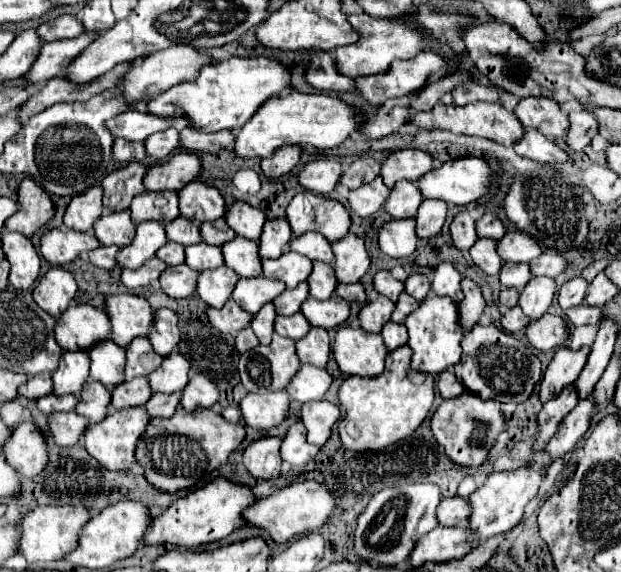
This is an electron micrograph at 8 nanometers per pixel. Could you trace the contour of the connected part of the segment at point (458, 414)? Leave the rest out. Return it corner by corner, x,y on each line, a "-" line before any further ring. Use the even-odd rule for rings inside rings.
465,391
455,399
443,401
431,417
431,431
437,443
445,449
451,461
465,467
479,467
481,463
485,463
489,449
493,447
497,435
501,433
501,425
503,417
499,411
499,403
483,401
475,397
475,393
471,391

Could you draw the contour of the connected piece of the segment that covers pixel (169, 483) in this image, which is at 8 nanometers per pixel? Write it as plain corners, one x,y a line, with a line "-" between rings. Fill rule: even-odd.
179,407
173,417
153,417
135,447
135,459
143,467
145,479
161,491
173,493
195,487
205,475
221,467
229,453
241,445
245,429
239,423
229,423
211,409
185,411

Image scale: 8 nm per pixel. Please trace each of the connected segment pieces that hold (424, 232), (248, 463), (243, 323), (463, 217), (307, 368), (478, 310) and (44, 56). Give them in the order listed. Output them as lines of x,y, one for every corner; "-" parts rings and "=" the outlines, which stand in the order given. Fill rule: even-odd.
425,199
419,205
417,211
417,237
433,237
439,233
439,229
445,223
445,215
447,215
447,203
443,201
435,201
435,199
=
261,437
243,449
243,463
257,479
273,479
281,471
279,437
=
229,299
221,309
209,307
207,309
207,317
209,317
211,325
217,331
229,333
229,335
235,335
239,329
247,327
249,321
251,321
251,313
247,313
239,305
235,305
233,299
=
461,211
459,215
455,215
451,223
451,237
457,249
469,249
477,241
475,219
467,211
=
301,365
285,391
289,393
289,399
307,403
323,399
329,385
331,385
331,375
325,369
315,365
=
463,279
461,281
461,289
463,289
463,301
457,305
459,307
459,323
461,323
461,327
467,331
467,329
471,329
475,323
477,323
477,319
479,319
479,315
483,313
483,309
485,309
485,299
483,299
483,295
481,295
481,289
479,289
479,285
475,283
475,281
471,281
471,279
=
81,33
75,39
59,39
59,41
45,43
39,53
39,59
27,73
27,81
45,83
51,77
63,75
67,71
67,67
71,65
71,61
75,61
75,57
83,49
87,49
87,45
91,45
91,41
95,41
95,37
97,37
97,33

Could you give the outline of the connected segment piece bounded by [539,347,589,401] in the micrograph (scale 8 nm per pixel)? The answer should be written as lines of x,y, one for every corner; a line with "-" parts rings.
559,347
543,375
541,391
539,391
541,401
555,397
563,385
575,381
587,361
587,355
589,355
589,347
581,347
577,351
569,347

